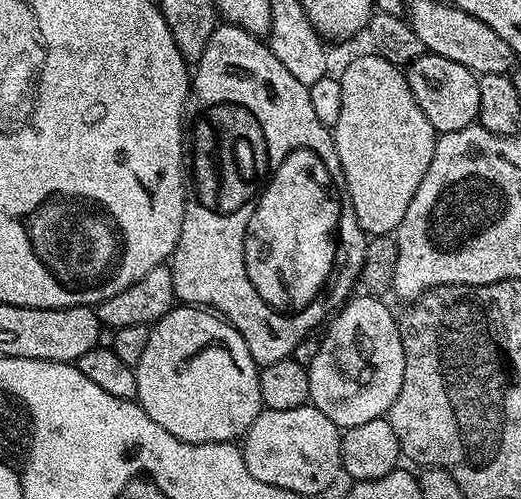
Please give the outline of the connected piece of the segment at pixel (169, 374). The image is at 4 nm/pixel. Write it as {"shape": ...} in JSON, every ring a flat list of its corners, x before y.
{"shape":[[176,305,151,327,149,345,145,345,145,353,139,364,135,366,137,401,145,409,145,413,149,413,149,417,153,417,153,421,157,421,157,425,161,425,161,429,165,429,165,433,173,433,173,437,177,437,182,443,229,443,246,435,248,429,253,425,253,421,259,416,259,412,264,410,259,388,259,372,260,368,257,366,255,358,249,353,249,345,245,345,241,333,237,333,237,329,232,327,226,319,210,309,194,305]]}

